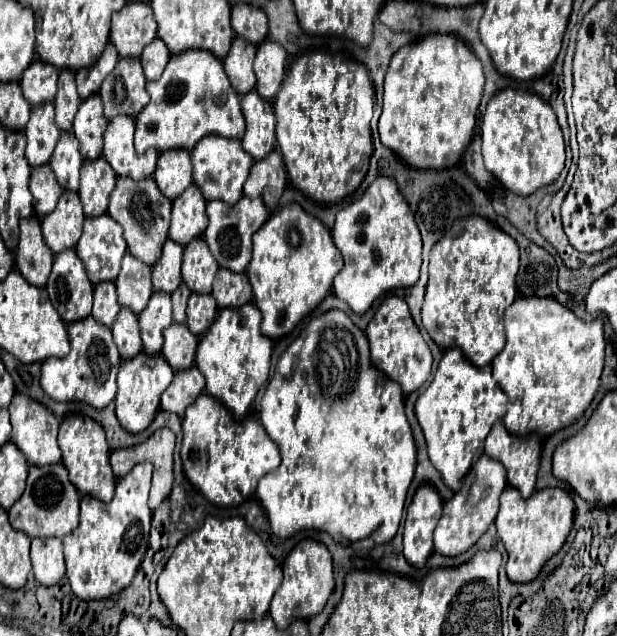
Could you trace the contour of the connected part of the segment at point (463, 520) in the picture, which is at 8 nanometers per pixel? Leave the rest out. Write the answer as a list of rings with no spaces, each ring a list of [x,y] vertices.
[[[482,455],[474,467],[470,483],[466,483],[460,491],[454,493],[450,501],[444,503],[442,517],[434,531],[434,551],[446,557],[456,557],[470,549],[496,519],[498,497],[506,489],[506,485],[506,469],[502,467],[502,463],[490,459],[488,455]]]

